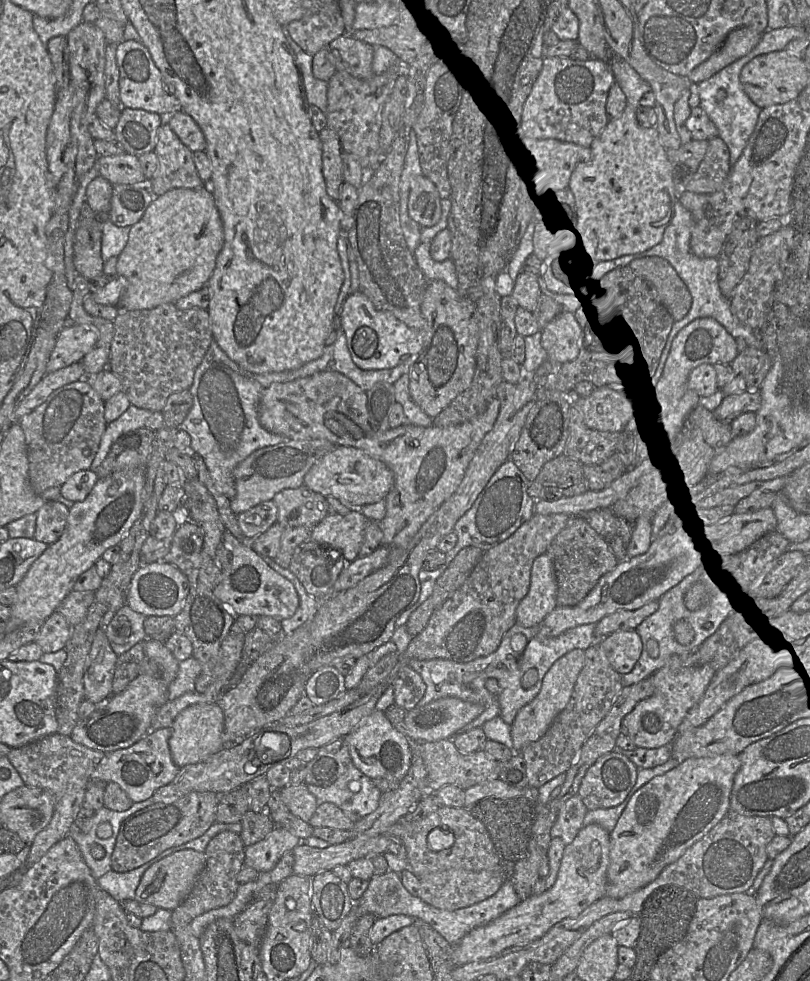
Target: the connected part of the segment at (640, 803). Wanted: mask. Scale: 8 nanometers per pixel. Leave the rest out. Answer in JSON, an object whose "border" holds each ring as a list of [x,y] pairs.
{"border":[[[733,754],[691,757],[640,787],[630,798],[610,833],[610,863],[605,896],[623,898],[645,887],[654,881],[666,866],[679,859],[689,847],[711,830],[730,810],[734,776],[740,766],[738,755]]]}

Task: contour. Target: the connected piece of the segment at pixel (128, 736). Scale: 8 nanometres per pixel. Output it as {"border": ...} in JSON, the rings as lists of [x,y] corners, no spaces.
{"border":[[[146,638],[144,651],[148,658],[161,666],[162,677],[138,675],[122,692],[113,694],[102,705],[98,705],[95,712],[78,722],[70,735],[74,742],[107,754],[133,745],[151,731],[157,710],[168,701],[168,687],[177,676],[179,661],[165,643],[158,640]]]}

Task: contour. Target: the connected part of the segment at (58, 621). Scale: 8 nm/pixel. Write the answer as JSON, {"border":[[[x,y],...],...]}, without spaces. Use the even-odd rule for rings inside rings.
{"border":[[[55,611],[44,621],[35,642],[44,653],[54,653],[65,649],[71,636],[71,628],[65,617]]]}

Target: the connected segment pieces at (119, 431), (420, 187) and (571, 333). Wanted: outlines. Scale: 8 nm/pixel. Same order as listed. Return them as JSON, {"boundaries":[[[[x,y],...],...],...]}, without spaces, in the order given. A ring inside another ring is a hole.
{"boundaries":[[[[131,404],[119,418],[108,423],[101,437],[99,448],[93,459],[90,470],[96,471],[119,437],[130,431],[144,428],[146,421],[151,414],[151,411]]],[[[425,176],[417,177],[411,185],[408,213],[421,227],[431,227],[441,218],[441,198],[436,186]]],[[[561,312],[542,329],[542,346],[548,358],[560,364],[577,358],[580,342],[580,325],[572,312]]]]}

